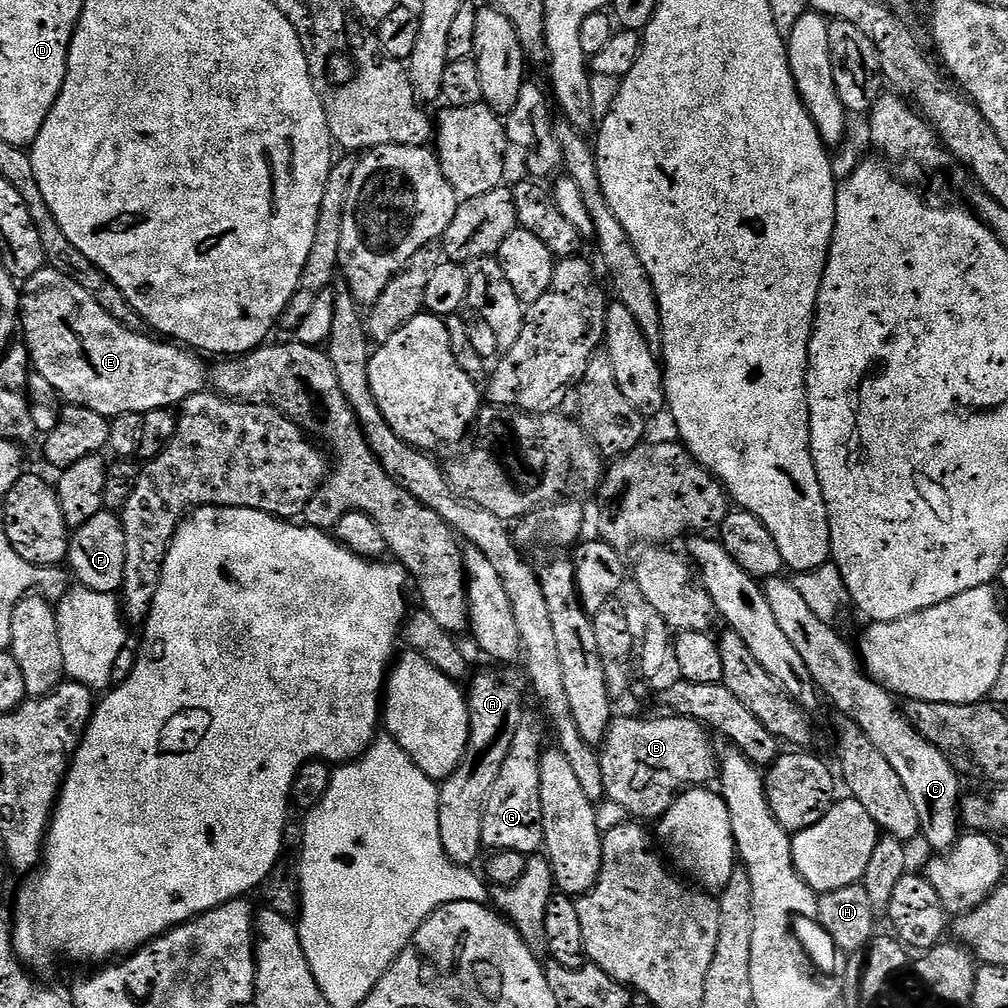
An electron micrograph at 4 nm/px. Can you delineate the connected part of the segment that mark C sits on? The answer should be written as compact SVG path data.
M773 578L762 584L766 602L770 602L770 610L778 626L786 633L786 638L790 638L791 645L806 662L813 682L825 697L828 695L829 702L836 707L835 711L851 718L870 742L882 750L898 778L902 778L902 786L906 786L918 810L920 831L933 848L931 851L936 854L949 852L962 835L962 791L960 776L952 769L953 761L908 721L902 708L896 705L899 704L897 697L868 675L857 649L853 645L851 648L832 629L835 627L829 621L818 618L818 614L810 610L791 579L784 579Z

